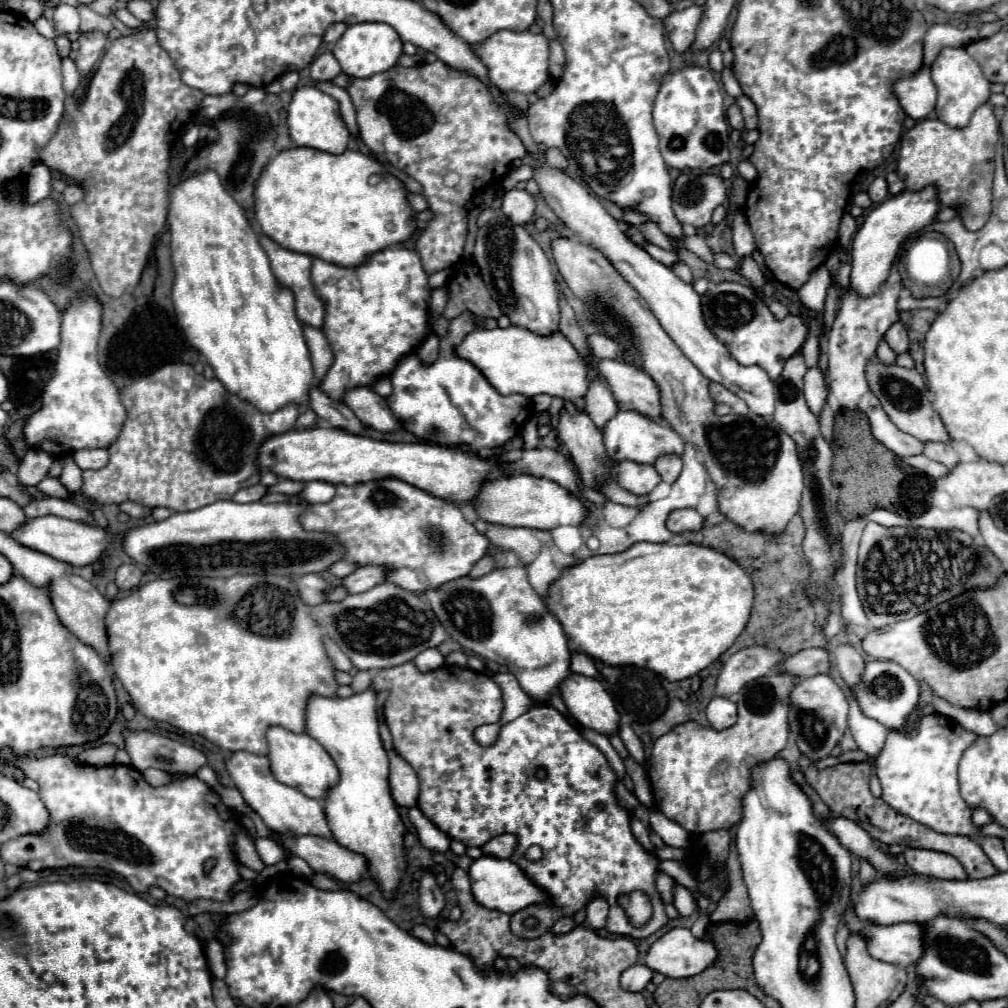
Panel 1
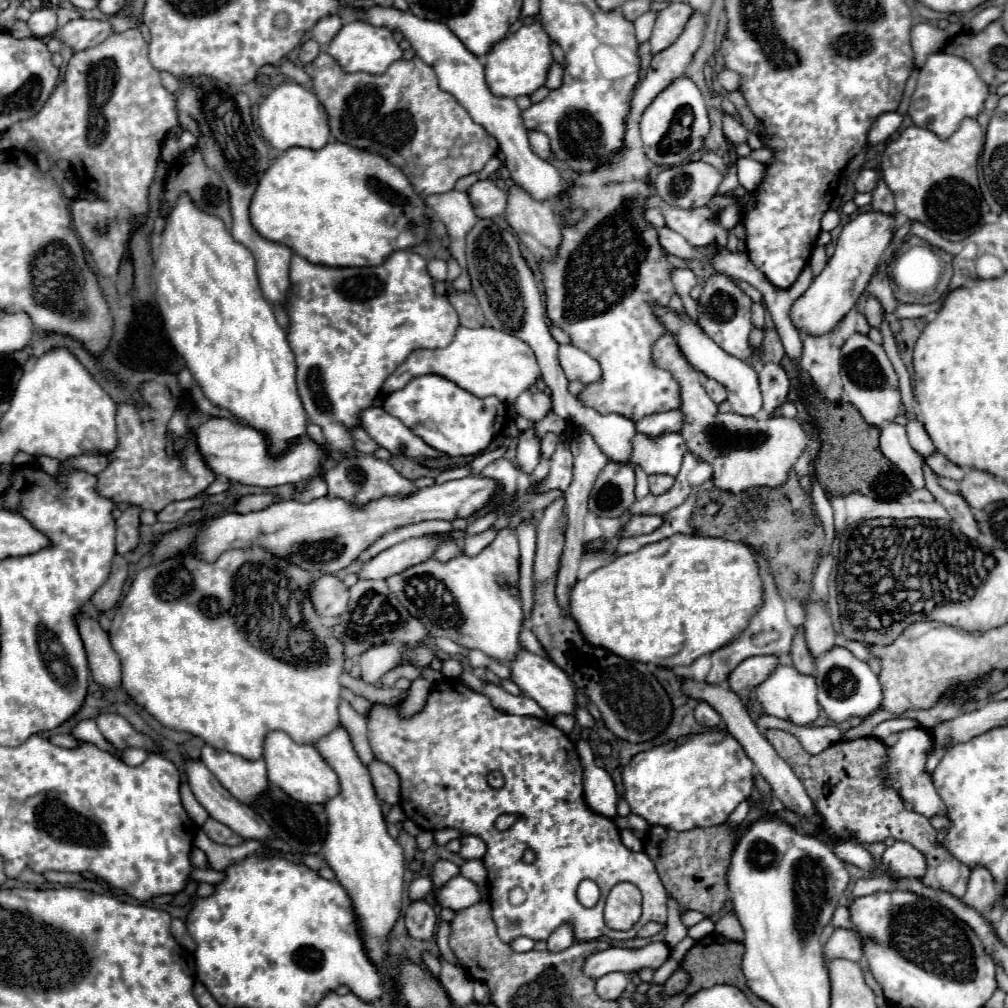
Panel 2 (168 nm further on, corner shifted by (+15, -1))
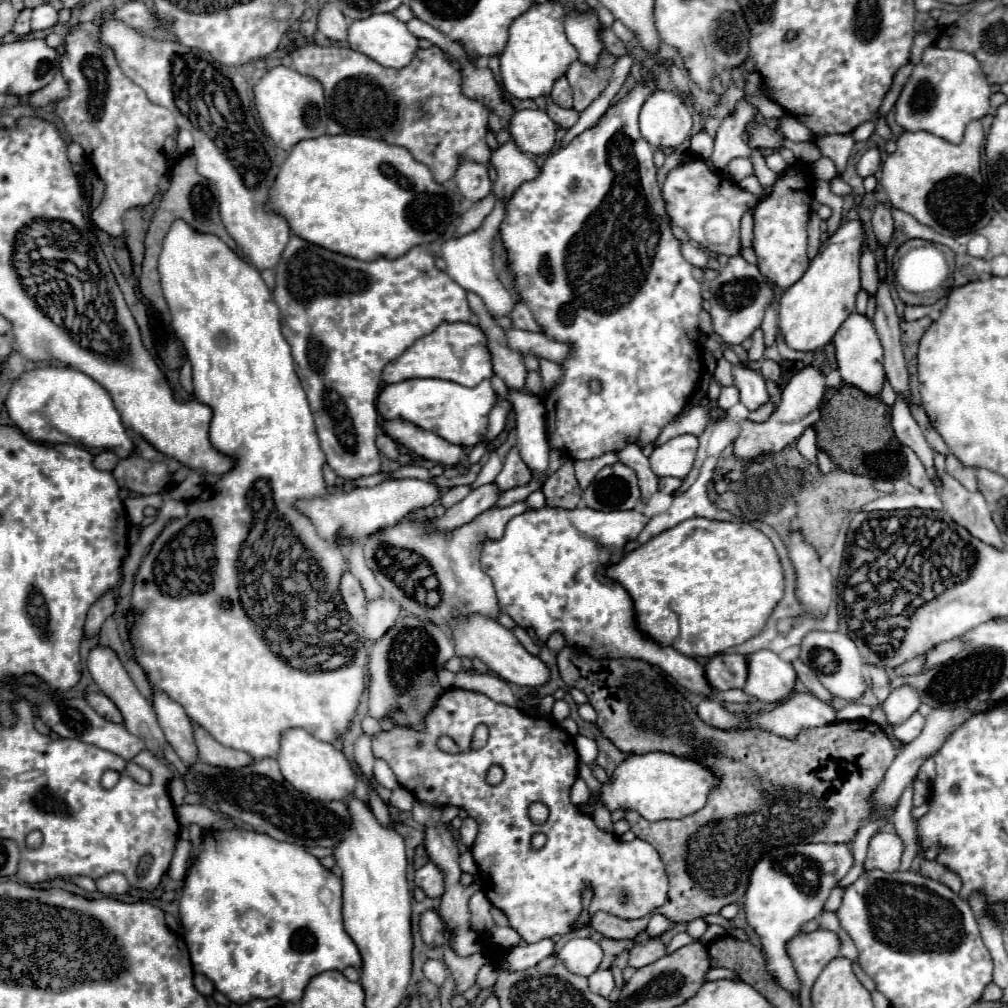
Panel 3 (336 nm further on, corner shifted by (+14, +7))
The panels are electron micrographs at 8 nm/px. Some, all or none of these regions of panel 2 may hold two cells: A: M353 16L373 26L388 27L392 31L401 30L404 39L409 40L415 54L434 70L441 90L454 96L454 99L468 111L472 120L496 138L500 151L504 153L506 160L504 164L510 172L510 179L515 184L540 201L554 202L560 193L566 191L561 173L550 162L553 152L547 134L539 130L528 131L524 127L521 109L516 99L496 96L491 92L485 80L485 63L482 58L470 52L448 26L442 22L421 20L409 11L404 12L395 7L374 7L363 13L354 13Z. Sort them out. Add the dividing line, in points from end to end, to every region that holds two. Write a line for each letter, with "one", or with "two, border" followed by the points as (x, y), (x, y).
A: two, border (529, 131), (527, 139), (531, 151), (537, 156), (549, 160)

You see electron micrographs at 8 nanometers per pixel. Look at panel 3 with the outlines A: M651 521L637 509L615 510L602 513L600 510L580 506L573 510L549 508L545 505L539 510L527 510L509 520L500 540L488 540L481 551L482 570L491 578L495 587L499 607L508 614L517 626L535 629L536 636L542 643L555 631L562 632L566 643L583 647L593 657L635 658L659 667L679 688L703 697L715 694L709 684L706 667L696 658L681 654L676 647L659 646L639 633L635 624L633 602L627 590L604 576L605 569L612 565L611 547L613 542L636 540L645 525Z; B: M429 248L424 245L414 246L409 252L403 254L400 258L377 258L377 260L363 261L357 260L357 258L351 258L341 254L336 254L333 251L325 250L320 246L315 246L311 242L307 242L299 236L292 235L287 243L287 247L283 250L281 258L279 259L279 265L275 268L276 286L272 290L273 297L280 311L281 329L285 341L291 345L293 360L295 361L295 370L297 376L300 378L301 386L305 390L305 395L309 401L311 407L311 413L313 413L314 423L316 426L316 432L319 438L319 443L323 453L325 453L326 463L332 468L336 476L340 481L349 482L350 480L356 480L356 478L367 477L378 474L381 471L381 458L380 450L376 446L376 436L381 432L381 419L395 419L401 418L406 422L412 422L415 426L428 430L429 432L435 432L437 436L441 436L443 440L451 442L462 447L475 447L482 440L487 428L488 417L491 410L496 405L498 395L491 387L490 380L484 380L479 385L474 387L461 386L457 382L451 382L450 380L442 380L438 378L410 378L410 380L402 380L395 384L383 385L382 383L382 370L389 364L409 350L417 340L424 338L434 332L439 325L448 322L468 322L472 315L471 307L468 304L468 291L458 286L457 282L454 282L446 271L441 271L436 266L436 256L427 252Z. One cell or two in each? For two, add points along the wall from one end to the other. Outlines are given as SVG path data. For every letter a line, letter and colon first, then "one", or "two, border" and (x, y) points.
A: one
B: two, border (383, 385), (378, 393), (375, 404), (381, 418)

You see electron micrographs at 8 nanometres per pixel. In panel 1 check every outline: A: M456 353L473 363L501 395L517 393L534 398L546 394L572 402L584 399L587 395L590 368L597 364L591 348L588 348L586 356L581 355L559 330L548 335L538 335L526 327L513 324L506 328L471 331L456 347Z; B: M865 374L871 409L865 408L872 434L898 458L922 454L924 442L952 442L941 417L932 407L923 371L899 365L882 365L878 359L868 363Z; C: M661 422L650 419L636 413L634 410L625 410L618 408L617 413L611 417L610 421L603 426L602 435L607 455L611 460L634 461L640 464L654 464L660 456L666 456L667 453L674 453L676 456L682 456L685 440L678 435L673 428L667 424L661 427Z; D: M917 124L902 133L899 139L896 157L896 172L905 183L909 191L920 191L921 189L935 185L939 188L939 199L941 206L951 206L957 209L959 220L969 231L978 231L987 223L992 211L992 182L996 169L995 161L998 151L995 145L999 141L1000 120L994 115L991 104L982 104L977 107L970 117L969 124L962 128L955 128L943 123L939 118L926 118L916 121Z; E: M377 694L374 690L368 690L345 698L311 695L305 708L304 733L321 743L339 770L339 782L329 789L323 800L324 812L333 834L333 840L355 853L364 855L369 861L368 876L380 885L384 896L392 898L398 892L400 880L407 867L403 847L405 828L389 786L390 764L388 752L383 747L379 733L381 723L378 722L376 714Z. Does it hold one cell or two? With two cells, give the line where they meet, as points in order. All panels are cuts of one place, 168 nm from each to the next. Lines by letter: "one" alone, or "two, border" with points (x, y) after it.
A: one
B: two, border (869, 394), (872, 393), (874, 395), (890, 420), (901, 430), (924, 441)
C: one
D: one
E: one

